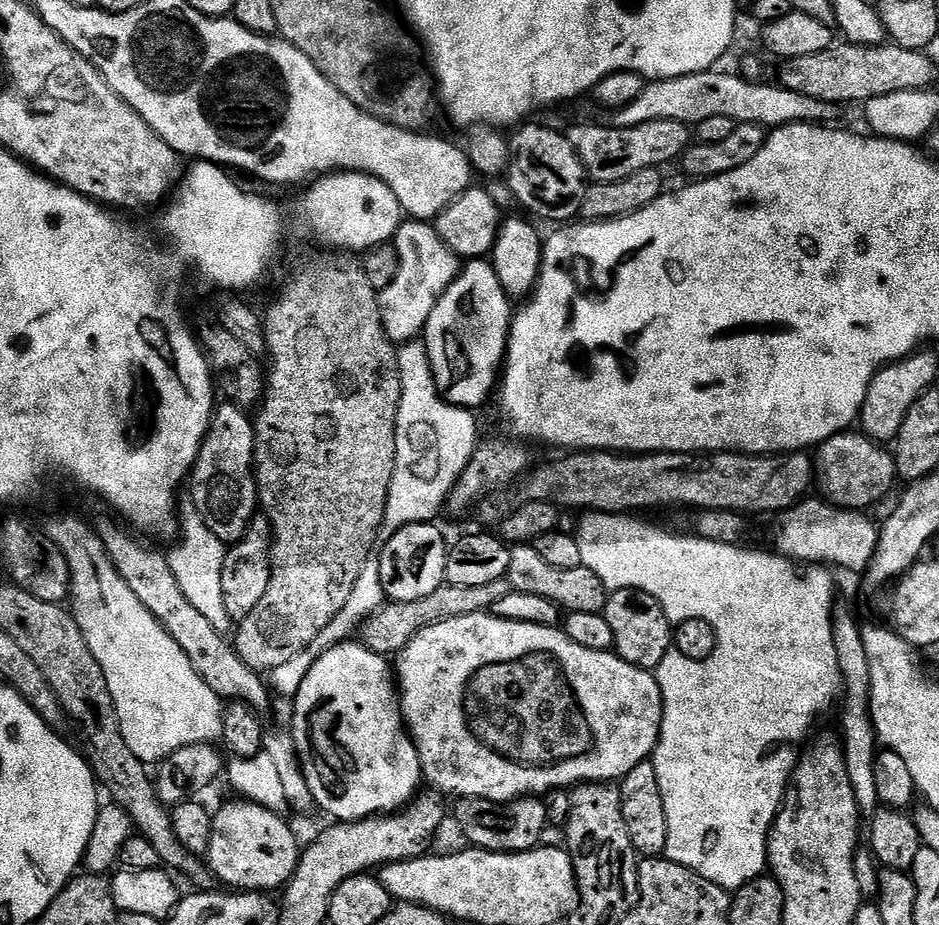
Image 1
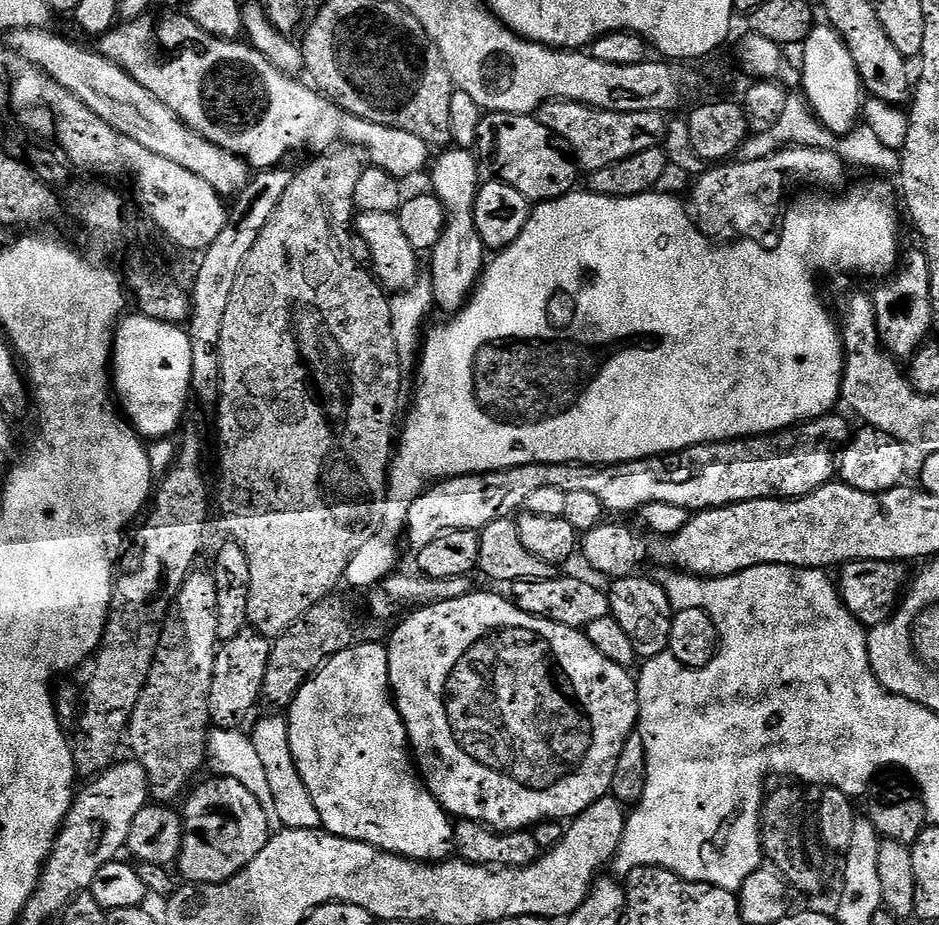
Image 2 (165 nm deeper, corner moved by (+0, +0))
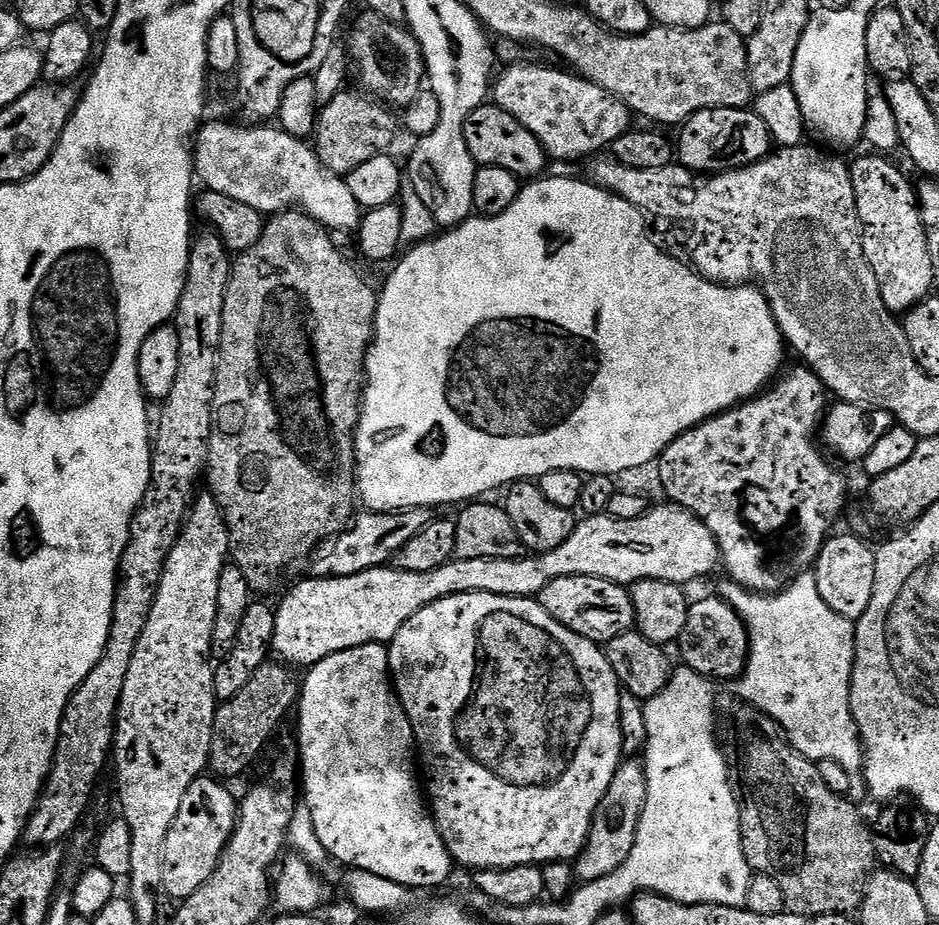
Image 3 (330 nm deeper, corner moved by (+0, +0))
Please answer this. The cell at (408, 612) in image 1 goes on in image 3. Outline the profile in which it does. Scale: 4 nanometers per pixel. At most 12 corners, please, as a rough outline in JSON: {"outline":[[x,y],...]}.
{"outline":[[265,662],[216,709],[208,768],[240,776],[297,707],[301,681]]}

